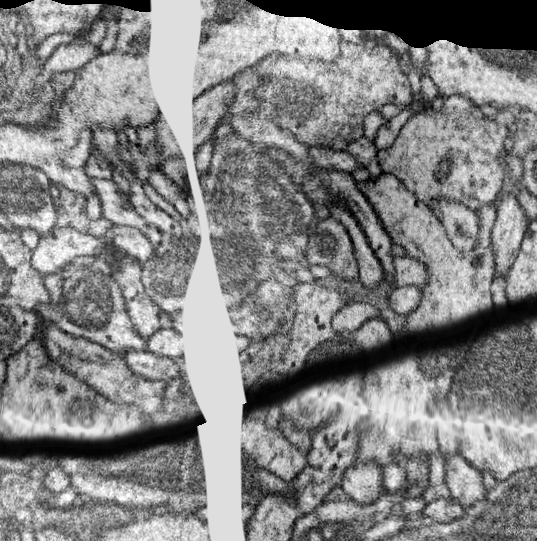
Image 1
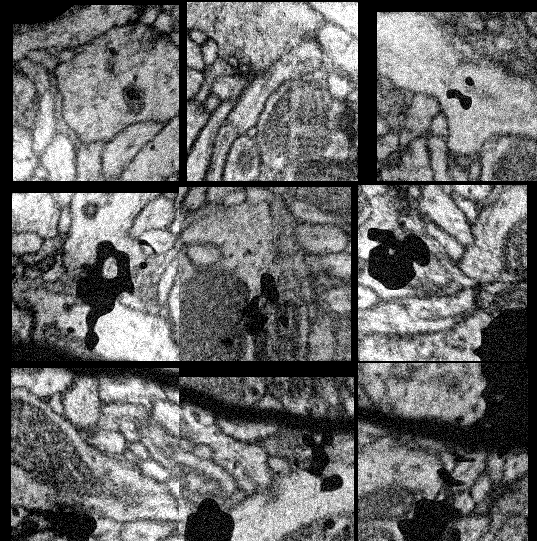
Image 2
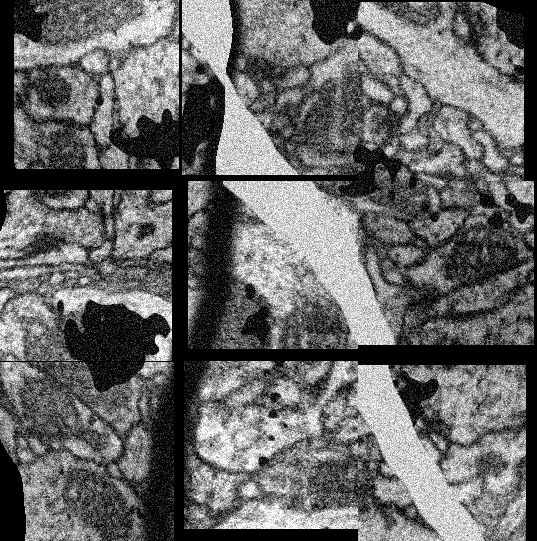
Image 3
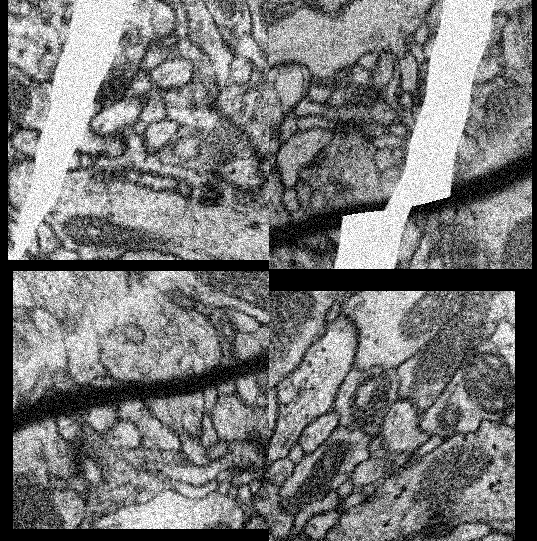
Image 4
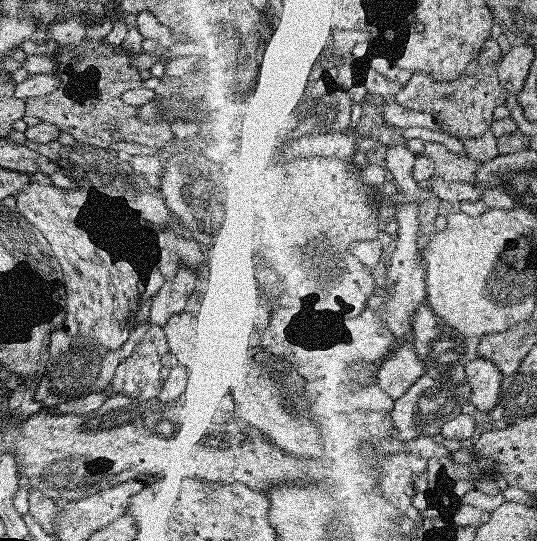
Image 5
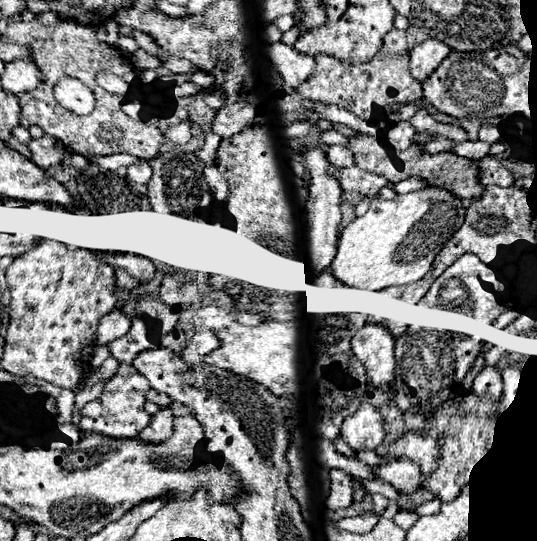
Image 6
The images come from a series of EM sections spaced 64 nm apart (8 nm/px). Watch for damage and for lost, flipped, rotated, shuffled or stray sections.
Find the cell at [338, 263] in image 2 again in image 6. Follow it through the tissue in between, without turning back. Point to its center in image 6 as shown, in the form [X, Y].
[140, 173]

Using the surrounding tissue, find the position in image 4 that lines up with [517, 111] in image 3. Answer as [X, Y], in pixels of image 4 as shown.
[328, 42]

